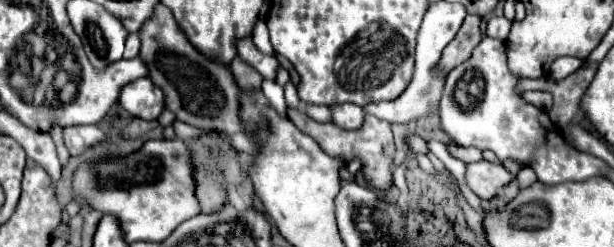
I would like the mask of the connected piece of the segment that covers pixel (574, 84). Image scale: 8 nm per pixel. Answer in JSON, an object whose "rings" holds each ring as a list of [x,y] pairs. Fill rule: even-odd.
{"rings":[[[597,65],[581,67],[579,71],[575,71],[573,75],[565,77],[561,81],[553,81],[551,77],[523,79],[519,83],[519,89],[521,91],[527,91],[527,89],[549,91],[553,95],[553,101],[555,101],[555,105],[549,111],[549,117],[559,129],[565,129],[575,117],[581,115],[579,101],[581,101],[585,89],[589,87],[589,83],[595,75],[595,69],[597,69]]]}

